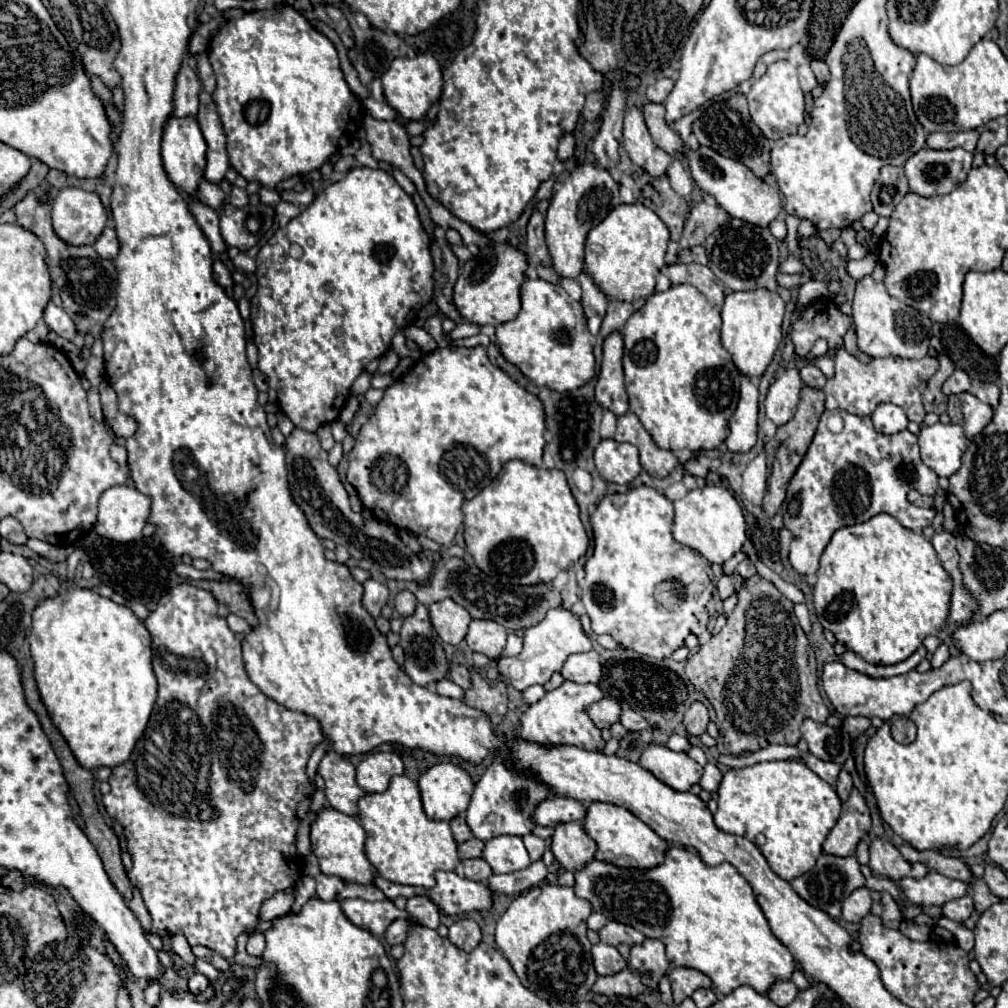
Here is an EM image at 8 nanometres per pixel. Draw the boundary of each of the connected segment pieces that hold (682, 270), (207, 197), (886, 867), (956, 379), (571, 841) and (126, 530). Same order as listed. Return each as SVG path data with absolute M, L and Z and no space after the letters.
M675 263L675 265L667 265L663 273L671 279L671 283L689 283L695 289L699 289L711 305L717 305L717 307L723 305L725 287L723 283L719 283L719 279L715 279L709 267L697 265L697 263L691 263L691 265Z
M201 181L199 187L197 187L197 199L207 203L209 207L213 209L219 209L221 203L223 203L223 191L219 185L215 183L207 183L207 181Z
M881 837L871 843L869 867L875 875L883 875L893 881L901 881L903 877L923 879L923 875L927 875L927 871L929 871L923 863L905 861L903 855L899 853L899 849Z
M955 369L953 375L943 383L941 389L943 389L945 395L957 395L957 393L969 391L969 387L971 387L971 379L969 379L969 375L967 375L965 371L961 371L961 369Z
M579 821L559 823L551 837L551 851L563 869L575 871L575 867L583 867L583 863L595 857L595 841L587 839Z
M127 483L109 487L99 499L95 533L119 543L141 539L149 511L151 499L147 499L141 491L135 491L133 485Z

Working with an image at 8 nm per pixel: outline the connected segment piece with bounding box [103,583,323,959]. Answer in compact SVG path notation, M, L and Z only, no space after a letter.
M189 583L175 585L169 589L159 601L157 609L149 613L145 619L145 627L151 633L153 639L153 671L157 675L159 683L159 697L153 707L149 725L143 733L143 737L137 741L129 763L119 765L113 769L113 775L109 779L111 791L103 795L103 807L109 813L111 819L119 821L125 831L125 841L127 841L127 853L133 859L133 869L129 871L129 881L133 883L135 889L139 889L145 907L151 915L151 933L159 937L173 937L173 935L185 935L187 943L193 945L205 945L213 949L215 953L223 955L225 959L231 959L235 953L235 939L239 933L253 933L257 925L257 915L261 903L271 897L275 891L281 889L291 889L295 881L301 877L299 871L303 867L303 859L297 853L295 847L295 831L297 831L297 819L295 819L295 809L297 803L313 793L313 787L307 781L305 767L307 761L315 749L317 743L321 743L323 733L319 727L319 721L311 715L289 711L283 705L275 703L271 697L263 695L257 685L251 683L247 677L247 671L243 667L243 657L241 657L241 641L243 637L239 633L233 633L227 627L225 619L217 617L217 603L209 591L197 589Z

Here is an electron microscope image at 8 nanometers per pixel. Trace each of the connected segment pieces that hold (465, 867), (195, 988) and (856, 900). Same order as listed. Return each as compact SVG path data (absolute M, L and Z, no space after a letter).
M465 859L455 869L459 875L465 875L471 881L487 881L493 871L485 859Z
M195 973L195 975L191 975L191 977L189 977L189 991L191 991L193 995L203 993L207 987L209 987L209 981L207 981L207 977L205 977L205 975Z
M859 887L855 889L845 901L843 901L843 909L841 909L841 919L849 921L849 923L859 923L865 915L869 915L871 909L871 891L867 887Z

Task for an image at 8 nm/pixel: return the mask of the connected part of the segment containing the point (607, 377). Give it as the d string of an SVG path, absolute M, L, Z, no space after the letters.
M613 331L603 341L603 363L595 385L595 399L617 417L627 413L627 393L623 383L623 335Z

